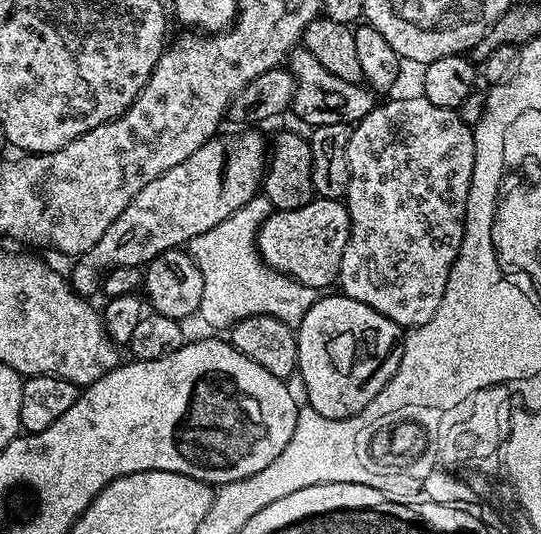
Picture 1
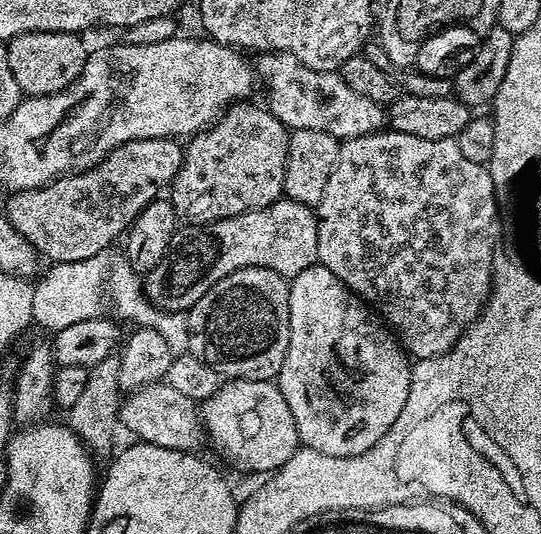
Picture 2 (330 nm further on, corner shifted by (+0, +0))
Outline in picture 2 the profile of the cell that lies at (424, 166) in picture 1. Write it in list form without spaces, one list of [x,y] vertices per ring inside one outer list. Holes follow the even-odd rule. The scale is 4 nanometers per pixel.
[[[381,130],[343,141],[338,154],[338,162],[334,166],[334,174],[330,174],[330,182],[326,182],[326,194],[322,194],[322,202],[314,211],[318,226],[317,261],[323,264],[326,270],[330,270],[330,274],[334,274],[351,292],[356,293],[365,304],[371,306],[383,317],[387,327],[400,341],[409,357],[425,360],[449,352],[456,345],[461,334],[480,317],[480,311],[484,309],[484,303],[487,302],[488,295],[492,293],[492,263],[497,250],[494,240],[488,236],[480,235],[495,220],[497,223],[497,194],[492,175],[488,173],[487,167],[478,162],[470,162],[459,150],[457,139],[414,138],[414,134]]]

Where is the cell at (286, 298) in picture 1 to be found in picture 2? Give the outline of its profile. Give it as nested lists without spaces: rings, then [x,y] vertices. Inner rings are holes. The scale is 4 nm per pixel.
[[[109,250],[94,254],[94,258],[82,258],[82,262],[52,264],[49,272],[45,271],[35,281],[32,324],[49,328],[49,333],[54,334],[58,330],[66,330],[66,326],[75,326],[86,318],[101,315],[109,304],[121,321],[133,320],[133,325],[158,330],[158,334],[166,338],[166,346],[170,346],[173,357],[185,355],[190,342],[187,315],[183,312],[164,312],[150,303],[142,291],[137,273],[128,265],[127,259],[116,260],[114,253]]]

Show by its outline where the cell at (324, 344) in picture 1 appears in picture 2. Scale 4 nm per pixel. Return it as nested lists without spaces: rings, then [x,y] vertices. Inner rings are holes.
[[[319,262],[311,264],[306,270],[302,270],[302,274],[291,277],[288,289],[290,290],[290,346],[286,354],[286,362],[278,377],[278,387],[286,398],[286,406],[290,406],[290,414],[294,414],[301,445],[318,450],[323,456],[361,455],[364,451],[370,450],[370,446],[374,446],[374,442],[378,442],[378,438],[382,438],[390,430],[390,426],[397,421],[398,414],[402,414],[402,406],[406,406],[406,394],[410,394],[412,381],[410,357],[395,335],[377,319],[373,309],[356,293],[351,292],[334,274],[330,274],[330,270],[326,270],[323,264]]]

